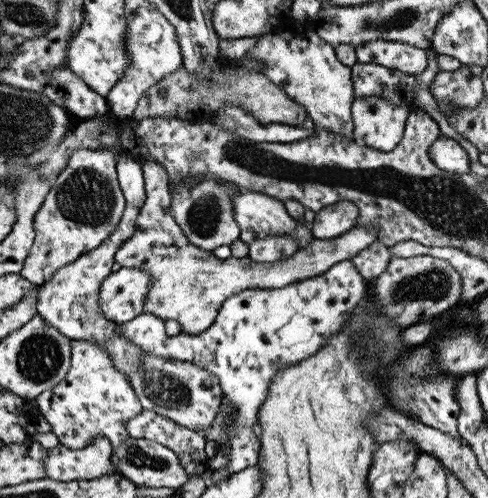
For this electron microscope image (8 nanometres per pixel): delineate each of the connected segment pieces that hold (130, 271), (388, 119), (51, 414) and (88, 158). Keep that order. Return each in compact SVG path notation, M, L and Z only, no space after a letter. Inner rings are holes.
M121 267L112 271L100 285L98 306L106 320L120 325L144 313L151 276L144 269Z
M358 96L350 114L354 123L353 138L357 146L390 152L405 133L405 122L411 113L410 104L390 104L375 96Z
M74 340L71 343L72 362L70 362L70 370L62 380L58 381L58 384L39 394L39 411L50 424L53 434L58 437L59 444L63 444L66 448L78 450L88 446L98 437L106 437L113 446L112 456L110 457L113 467L111 471L107 472L108 475L112 475L117 472L119 463L115 450L129 438L128 432L126 432L126 423L136 417L137 414L140 414L143 406L138 400L129 378L123 372L118 372L114 369L114 363L112 363L110 355L102 347L98 347L98 345L94 345L93 342L88 342L87 340Z
M79 148L71 152L66 168L52 182L45 201L34 216L35 239L20 271L31 284L42 287L59 268L98 248L116 230L125 209L125 196L119 185L116 165L117 156L106 149Z

